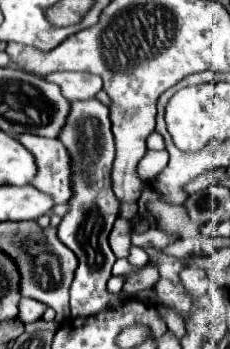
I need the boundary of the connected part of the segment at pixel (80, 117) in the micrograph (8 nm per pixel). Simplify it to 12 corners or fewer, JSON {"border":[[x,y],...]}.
{"border":[[70,104],[72,198],[58,238],[76,254],[72,318],[122,304],[106,280],[114,136],[108,106]]}

